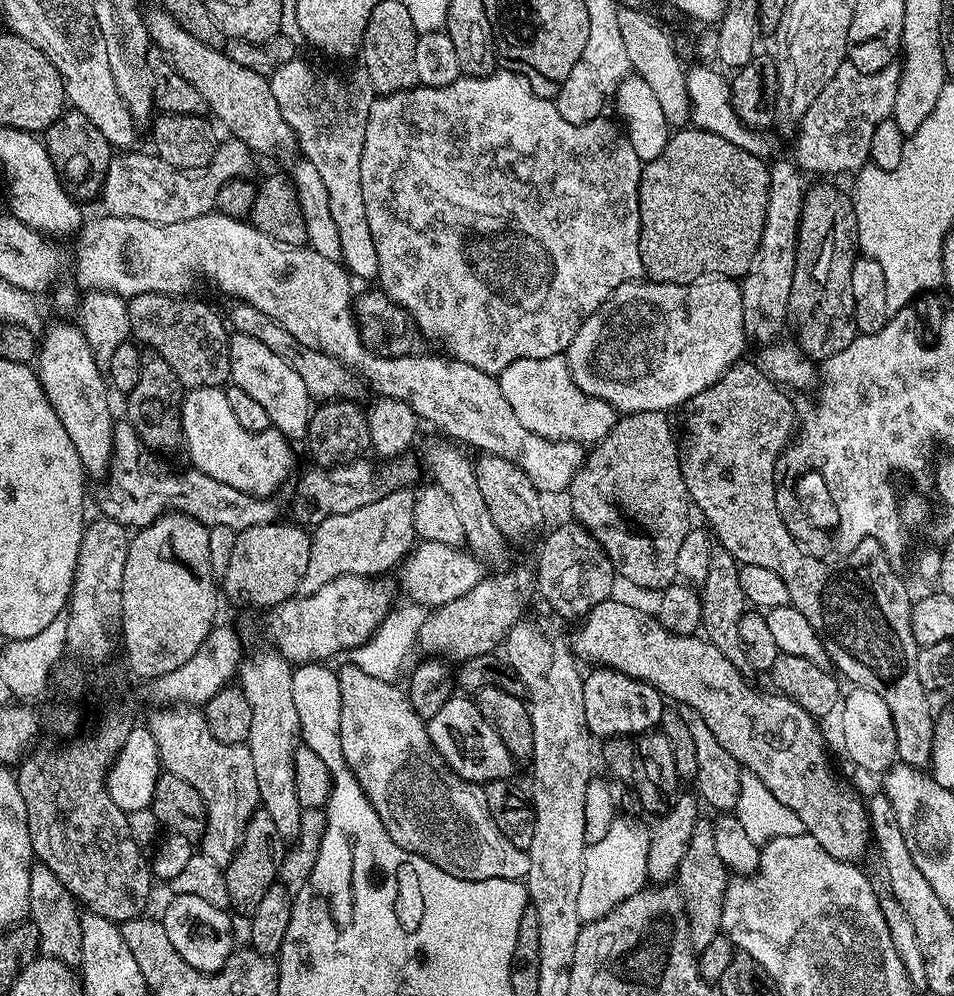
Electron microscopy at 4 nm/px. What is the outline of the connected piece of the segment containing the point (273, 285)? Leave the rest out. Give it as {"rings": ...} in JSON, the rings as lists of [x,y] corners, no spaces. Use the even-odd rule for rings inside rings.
{"rings":[[[219,210],[173,224],[155,224],[142,222],[142,218],[122,218],[107,214],[100,214],[97,220],[87,224],[88,221],[75,237],[75,283],[81,289],[117,292],[125,298],[147,292],[184,296],[191,293],[188,291],[195,286],[196,276],[204,275],[218,291],[233,296],[233,301],[254,306],[254,310],[262,310],[262,314],[274,318],[274,322],[278,322],[282,330],[294,334],[294,338],[298,338],[302,346],[310,346],[310,350],[318,350],[352,369],[367,387],[369,384],[376,391],[377,397],[393,396],[404,400],[416,411],[421,421],[429,420],[434,427],[441,428],[450,435],[447,437],[453,441],[461,445],[469,444],[472,448],[481,448],[481,453],[501,456],[514,462],[531,478],[532,485],[542,494],[563,493],[584,463],[586,452],[577,441],[539,436],[536,432],[526,430],[522,422],[518,422],[518,414],[510,410],[510,402],[506,402],[499,379],[493,373],[474,370],[474,366],[466,366],[466,362],[458,362],[444,354],[379,356],[370,351],[362,342],[356,317],[352,315],[354,280],[340,260],[330,261],[309,246],[287,248],[285,244],[276,244],[274,238],[262,234],[251,222],[235,216],[223,216]]]}

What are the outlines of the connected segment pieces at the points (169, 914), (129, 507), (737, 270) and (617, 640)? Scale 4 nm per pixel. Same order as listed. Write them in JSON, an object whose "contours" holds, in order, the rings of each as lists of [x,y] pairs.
{"contours":[[[[173,895],[168,909],[162,915],[162,923],[170,938],[170,946],[194,966],[199,972],[216,972],[225,962],[228,955],[234,951],[232,944],[232,920],[225,909],[206,902],[206,898]]],[[[117,423],[112,429],[112,462],[106,473],[108,485],[100,492],[99,515],[118,522],[129,530],[139,530],[152,523],[158,514],[184,512],[209,529],[214,526],[230,526],[230,530],[237,534],[250,526],[271,524],[277,519],[276,504],[272,498],[261,498],[259,495],[238,490],[234,486],[226,486],[226,482],[218,482],[218,478],[210,478],[210,474],[202,474],[191,466],[185,467],[185,472],[171,472],[160,460],[163,459],[157,458],[151,451],[142,450],[140,439],[132,424]]],[[[685,126],[679,130],[673,131],[669,140],[666,142],[665,149],[653,161],[645,163],[640,170],[640,189],[638,190],[638,202],[640,203],[640,253],[642,254],[642,266],[644,267],[644,276],[650,280],[657,280],[663,284],[688,284],[692,280],[698,280],[707,277],[709,274],[713,276],[731,276],[733,278],[742,278],[750,270],[754,254],[758,250],[758,242],[762,238],[762,226],[766,220],[766,202],[768,201],[768,169],[769,165],[765,163],[761,157],[750,154],[746,150],[742,150],[742,146],[734,146],[734,142],[726,142],[726,138],[718,138],[718,134],[710,134],[706,130],[695,126]]],[[[609,598],[594,606],[588,612],[580,632],[570,636],[570,647],[581,661],[589,660],[589,665],[617,668],[619,672],[632,676],[635,680],[645,680],[659,690],[661,696],[677,705],[693,708],[702,714],[702,722],[710,726],[710,734],[718,738],[718,746],[726,750],[738,761],[741,769],[753,772],[782,802],[790,806],[798,818],[802,818],[805,833],[812,836],[826,854],[835,860],[860,862],[864,856],[864,843],[869,843],[870,827],[868,809],[863,799],[855,800],[848,792],[836,785],[832,772],[828,769],[828,756],[824,753],[824,736],[820,733],[817,717],[811,716],[802,706],[798,706],[788,696],[782,696],[775,690],[759,692],[744,681],[741,669],[730,662],[703,635],[676,636],[666,630],[651,611],[643,612],[624,600]]]]}

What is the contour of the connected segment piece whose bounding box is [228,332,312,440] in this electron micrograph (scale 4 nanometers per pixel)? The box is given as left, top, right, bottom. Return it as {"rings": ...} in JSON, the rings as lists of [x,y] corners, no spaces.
{"rings":[[[241,332],[233,333],[229,337],[228,353],[230,354],[231,383],[244,390],[250,398],[257,400],[257,403],[263,406],[275,431],[283,433],[290,440],[303,439],[308,431],[312,399],[306,386],[303,385],[302,378],[295,373],[288,360],[256,338]]]}

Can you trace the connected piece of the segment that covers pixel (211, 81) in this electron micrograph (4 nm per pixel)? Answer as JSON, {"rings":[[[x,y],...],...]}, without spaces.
{"rings":[[[163,9],[148,10],[144,24],[149,41],[168,55],[171,71],[180,75],[201,95],[207,111],[212,111],[232,131],[229,133],[235,139],[241,140],[253,153],[261,152],[264,156],[276,156],[279,152],[297,147],[292,127],[282,118],[278,102],[274,102],[274,94],[268,85],[269,77],[246,70],[246,66],[238,66],[238,62],[234,62],[234,58],[227,56],[223,50],[198,42],[198,38],[186,34],[186,30],[182,30]]]}

